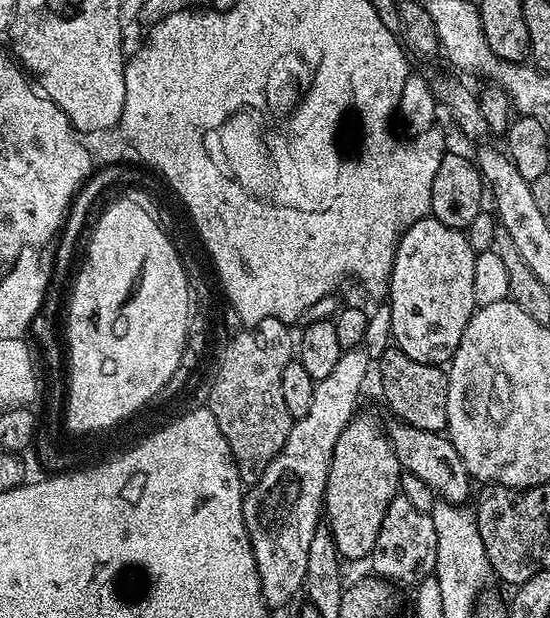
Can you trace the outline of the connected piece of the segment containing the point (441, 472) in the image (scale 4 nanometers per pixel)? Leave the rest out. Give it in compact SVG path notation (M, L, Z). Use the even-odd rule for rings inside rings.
M398 421L392 422L392 424L392 427L389 427L389 438L391 440L391 448L393 449L393 453L397 457L400 468L402 468L402 470L406 472L406 474L420 478L421 481L425 483L425 485L429 485L429 489L435 492L436 496L438 496L440 500L467 501L467 498L469 498L471 495L471 486L473 486L473 480L470 473L468 473L465 469L465 461L461 461L461 453L457 453L457 449L453 449L453 445L451 444L450 439L447 438L446 434L440 433L438 431L426 431L425 429L417 429L413 425L409 425L408 423L400 423Z

